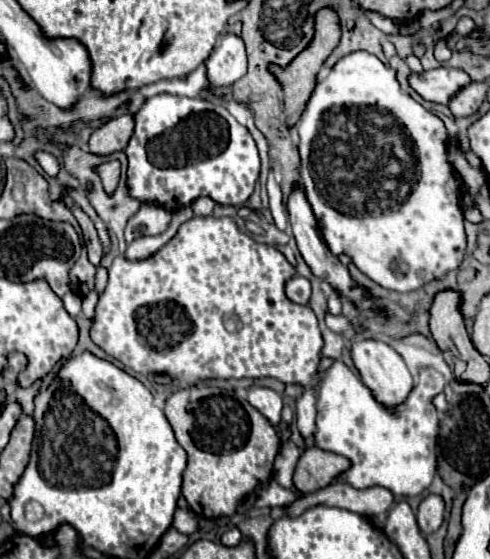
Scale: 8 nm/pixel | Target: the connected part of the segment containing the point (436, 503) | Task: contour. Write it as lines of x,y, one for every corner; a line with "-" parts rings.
428,494
418,506
418,528
424,536
436,532
444,522
444,500
436,494

